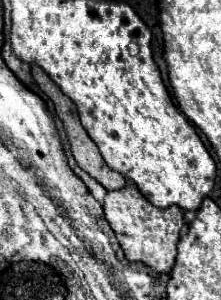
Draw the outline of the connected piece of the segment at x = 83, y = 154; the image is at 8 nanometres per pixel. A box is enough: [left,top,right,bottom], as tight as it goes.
[32,65,126,191]

